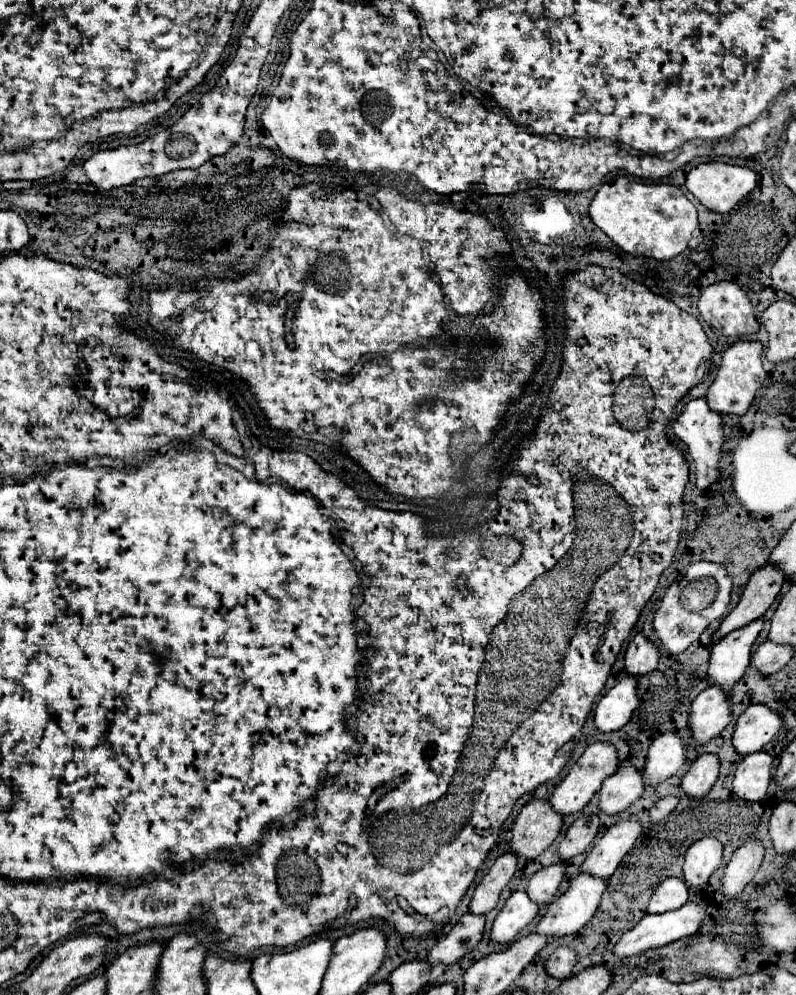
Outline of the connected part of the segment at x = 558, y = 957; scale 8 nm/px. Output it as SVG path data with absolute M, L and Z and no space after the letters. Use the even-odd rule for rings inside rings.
M559 947L553 951L553 955L547 959L545 963L545 969L547 969L547 975L553 977L553 979L567 979L573 971L573 965L575 965L575 957L577 953L569 947Z

